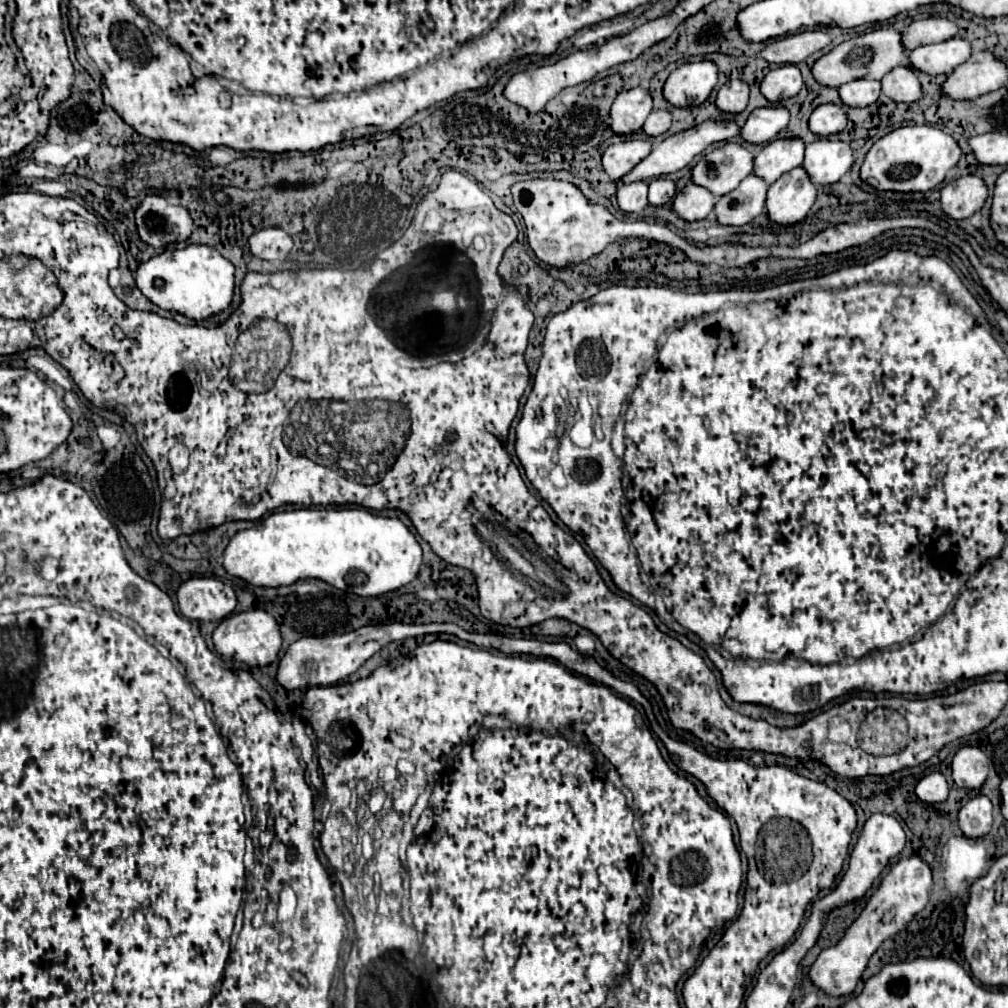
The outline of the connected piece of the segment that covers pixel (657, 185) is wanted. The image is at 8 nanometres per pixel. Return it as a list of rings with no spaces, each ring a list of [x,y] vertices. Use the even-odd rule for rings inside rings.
[[[659,177],[649,181],[649,203],[651,205],[665,205],[675,195],[675,183],[667,177]]]

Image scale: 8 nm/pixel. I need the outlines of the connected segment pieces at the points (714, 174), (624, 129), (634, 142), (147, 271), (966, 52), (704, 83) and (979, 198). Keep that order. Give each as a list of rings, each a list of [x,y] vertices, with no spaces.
[[[735,143],[713,149],[703,155],[691,171],[691,181],[721,197],[733,191],[753,171],[753,155]]]
[[[635,87],[635,89],[619,93],[609,111],[613,133],[631,135],[639,131],[647,115],[651,113],[651,109],[653,109],[653,101],[647,89]]]
[[[625,139],[613,143],[601,155],[601,167],[609,175],[609,179],[617,181],[625,173],[629,173],[641,159],[645,159],[651,151],[651,143],[647,139]]]
[[[187,245],[183,249],[165,251],[139,265],[135,281],[149,301],[153,301],[161,309],[177,311],[195,321],[203,321],[225,311],[235,295],[233,263],[209,245]]]
[[[961,37],[917,47],[909,53],[909,65],[929,75],[949,75],[971,55],[971,45]]]
[[[711,61],[677,67],[663,85],[663,97],[673,107],[699,107],[717,85],[717,67]]]
[[[975,175],[953,179],[941,189],[939,197],[943,213],[947,213],[953,219],[971,217],[975,211],[983,207],[985,199],[987,199],[987,187],[983,179]]]

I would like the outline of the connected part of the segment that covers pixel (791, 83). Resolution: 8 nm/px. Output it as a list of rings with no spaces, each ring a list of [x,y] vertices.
[[[783,65],[765,75],[765,79],[761,81],[761,93],[771,103],[777,103],[797,95],[801,85],[803,85],[803,79],[799,69],[795,65]]]

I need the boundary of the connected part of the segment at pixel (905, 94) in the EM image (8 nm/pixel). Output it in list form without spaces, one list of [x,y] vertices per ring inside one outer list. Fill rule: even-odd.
[[[895,67],[881,79],[883,93],[895,103],[913,103],[921,99],[921,83],[909,67]]]

